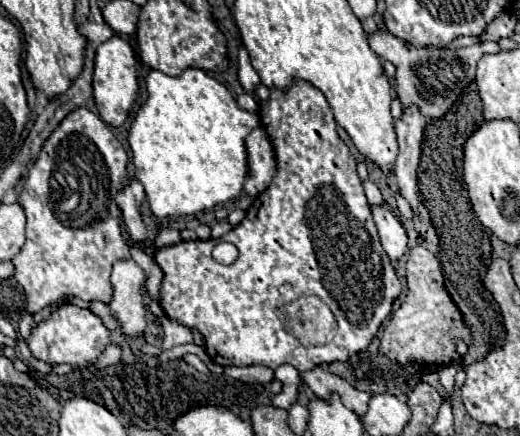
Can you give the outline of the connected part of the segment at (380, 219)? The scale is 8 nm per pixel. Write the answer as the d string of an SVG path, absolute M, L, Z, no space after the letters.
M383 204L373 206L373 220L377 224L379 238L381 238L385 252L389 254L391 262L397 264L397 260L407 250L407 232L405 232L401 220L393 212L389 212Z

